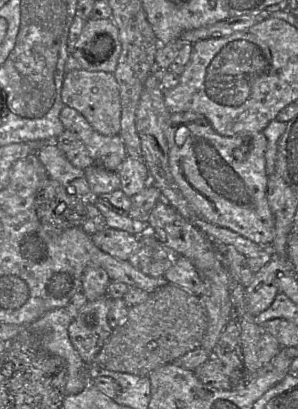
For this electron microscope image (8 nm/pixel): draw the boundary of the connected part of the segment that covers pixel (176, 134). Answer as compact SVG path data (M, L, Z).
M185 111L170 114L166 138L171 172L197 216L212 224L228 228L262 247L270 246L275 237L275 222L267 200L268 176L265 160L267 139L263 131L222 136L214 130L205 116Z

